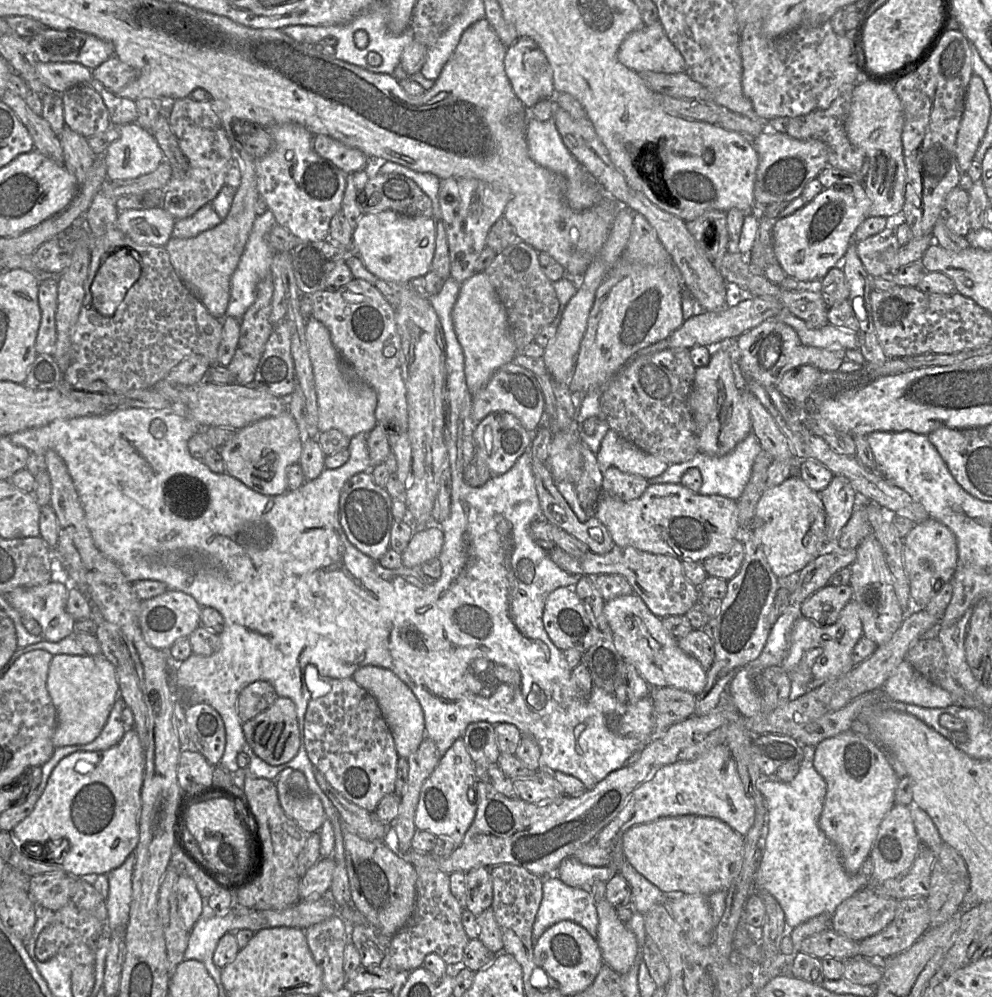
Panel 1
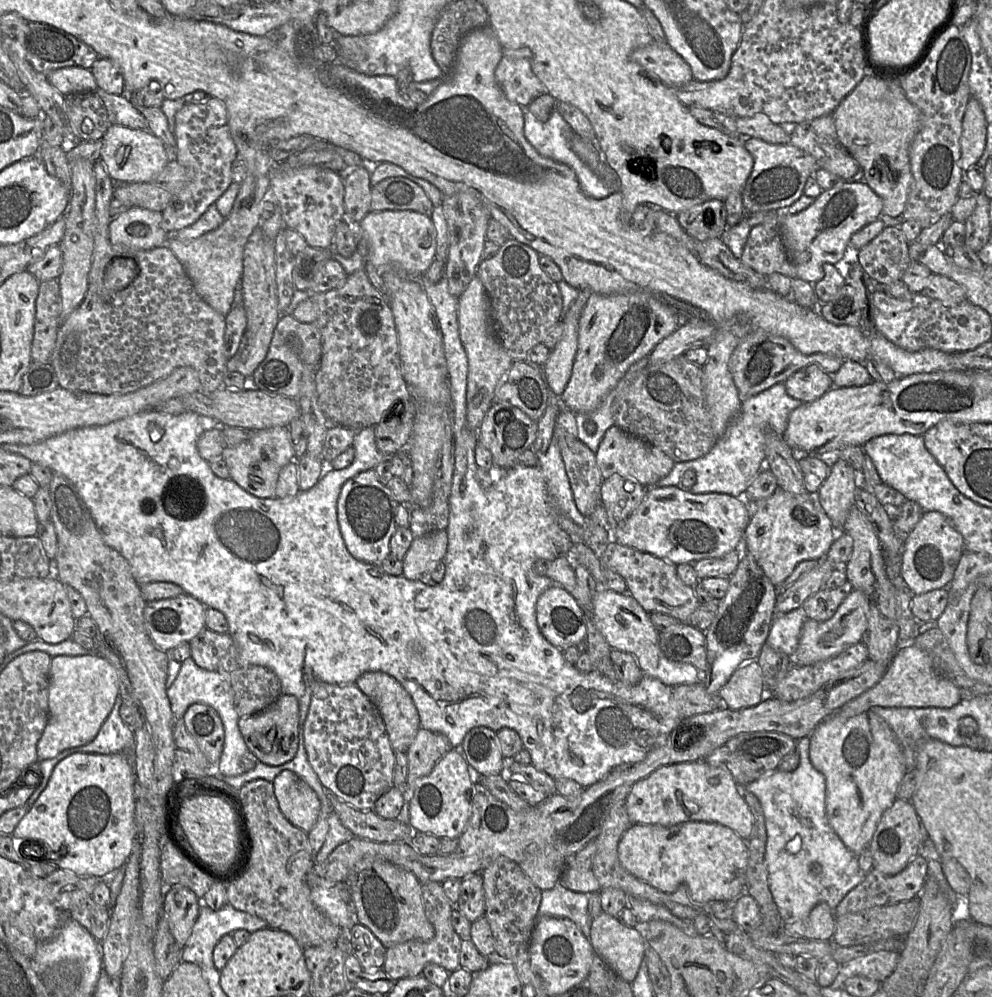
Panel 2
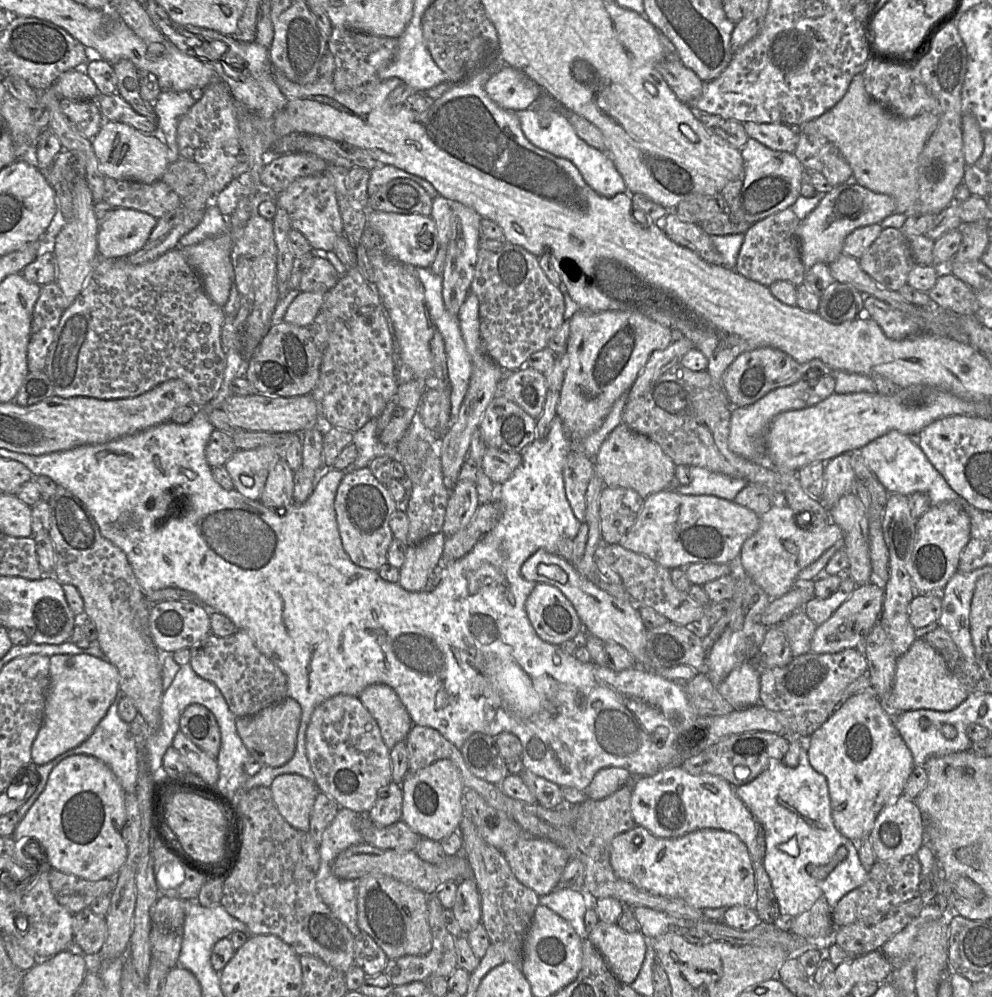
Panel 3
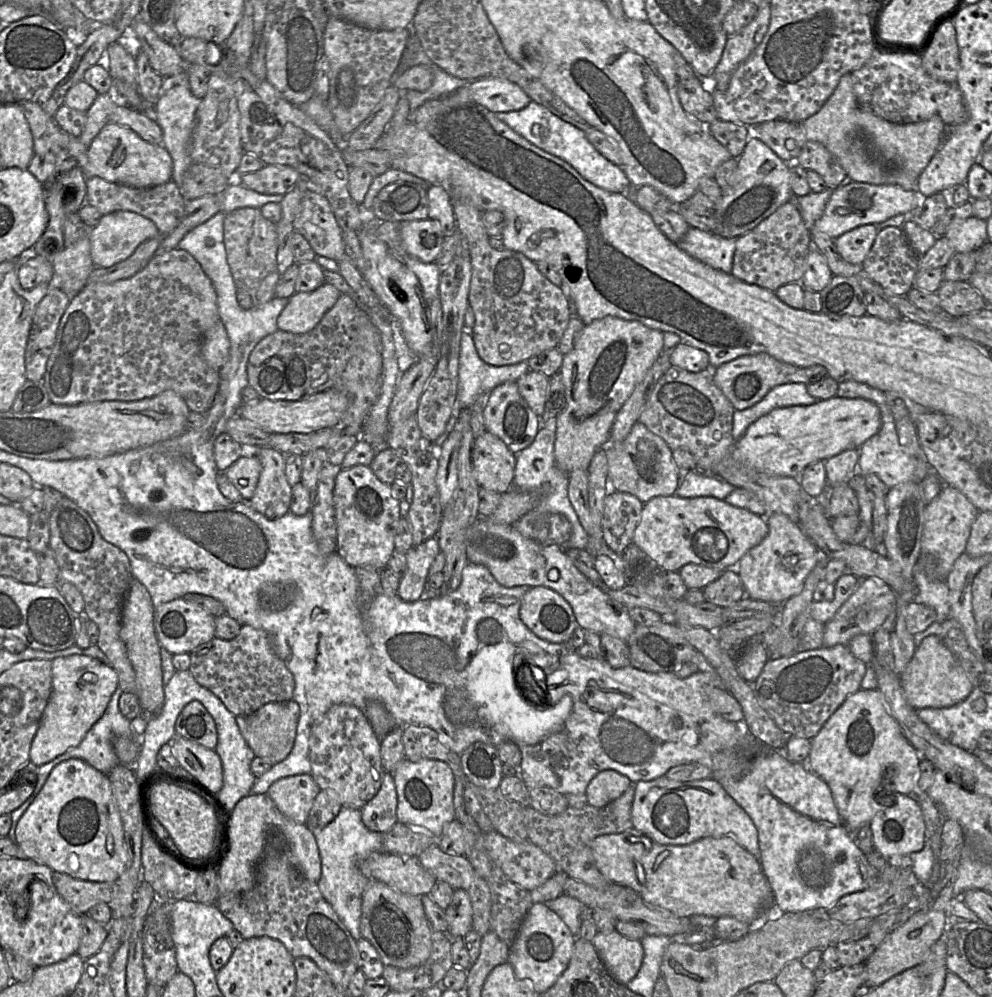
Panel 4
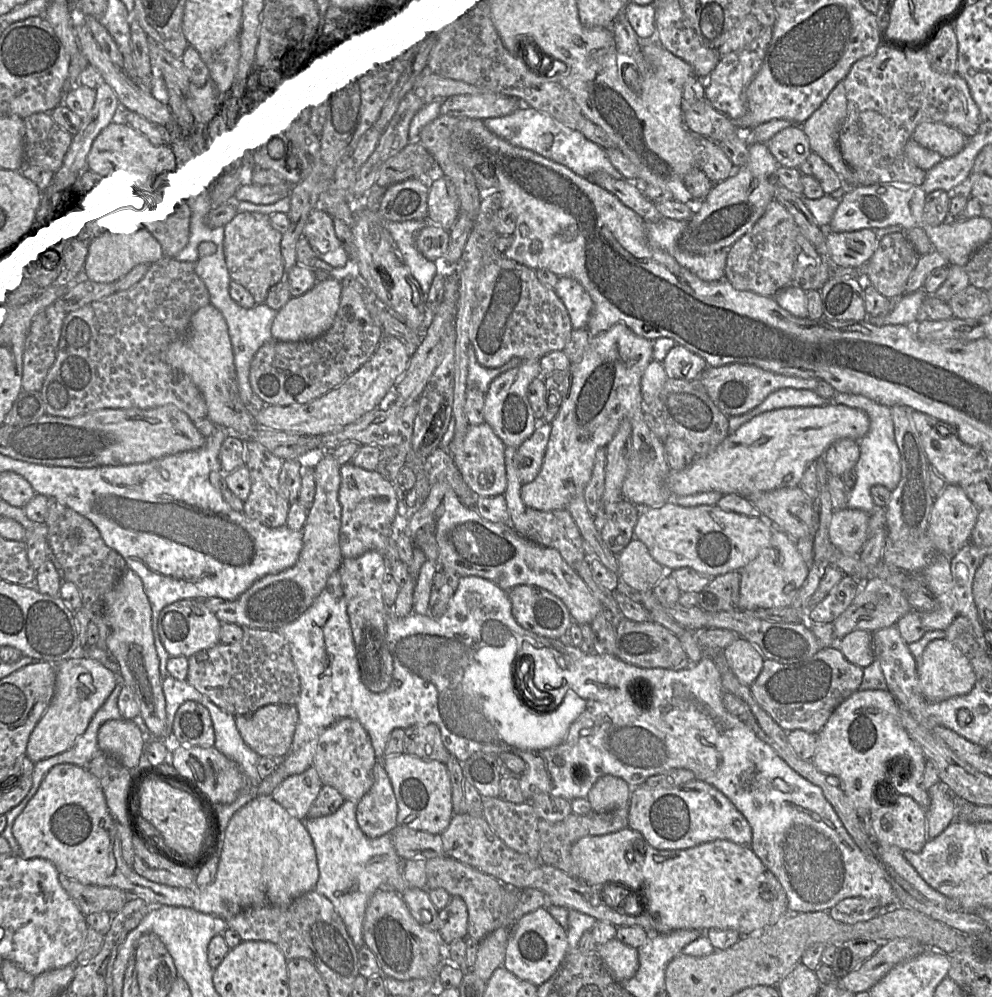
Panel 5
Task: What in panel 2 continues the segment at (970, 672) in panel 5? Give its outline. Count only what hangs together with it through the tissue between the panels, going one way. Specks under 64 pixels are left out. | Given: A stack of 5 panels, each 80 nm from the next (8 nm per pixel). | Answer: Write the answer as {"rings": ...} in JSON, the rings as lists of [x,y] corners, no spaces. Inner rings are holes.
{"rings":[[[913,643],[900,645],[883,678],[870,690],[844,705],[831,717],[846,721],[871,708],[952,708],[962,700],[957,686],[935,668],[932,656]]]}

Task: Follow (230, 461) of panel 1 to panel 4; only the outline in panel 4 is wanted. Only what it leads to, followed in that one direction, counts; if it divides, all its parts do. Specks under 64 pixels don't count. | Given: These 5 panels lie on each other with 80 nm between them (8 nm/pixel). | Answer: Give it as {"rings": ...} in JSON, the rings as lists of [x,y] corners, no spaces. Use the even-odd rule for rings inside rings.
{"rings":[[[246,453],[235,461],[226,471],[226,475],[246,501],[253,497],[262,471],[259,458]]]}

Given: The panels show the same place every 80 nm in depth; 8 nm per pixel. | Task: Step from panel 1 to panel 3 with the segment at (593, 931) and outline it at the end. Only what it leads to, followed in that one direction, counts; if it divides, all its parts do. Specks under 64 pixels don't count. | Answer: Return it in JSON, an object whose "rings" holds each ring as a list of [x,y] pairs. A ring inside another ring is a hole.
{"rings":[[[571,888],[554,889],[551,893],[540,896],[539,904],[565,919],[581,939],[589,938],[584,924],[585,897],[580,891]]]}

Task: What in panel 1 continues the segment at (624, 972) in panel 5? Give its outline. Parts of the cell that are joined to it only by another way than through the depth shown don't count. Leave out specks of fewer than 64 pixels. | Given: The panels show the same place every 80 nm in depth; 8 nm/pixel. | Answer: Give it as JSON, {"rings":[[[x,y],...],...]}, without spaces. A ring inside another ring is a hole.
{"rings":[[[603,898],[595,903],[598,914],[596,941],[604,963],[620,975],[629,971],[637,953],[635,934],[623,923],[612,904]]]}

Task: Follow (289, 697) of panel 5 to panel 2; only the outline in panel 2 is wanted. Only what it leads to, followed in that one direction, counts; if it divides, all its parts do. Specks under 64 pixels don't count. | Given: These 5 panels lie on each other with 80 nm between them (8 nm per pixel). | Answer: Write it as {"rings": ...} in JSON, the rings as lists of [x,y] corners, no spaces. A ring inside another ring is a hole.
{"rings":[[[205,628],[190,641],[190,646],[191,658],[199,667],[229,677],[234,706],[239,717],[263,711],[283,694],[281,682],[271,669],[261,665],[243,664],[235,639],[229,632],[217,633]]]}

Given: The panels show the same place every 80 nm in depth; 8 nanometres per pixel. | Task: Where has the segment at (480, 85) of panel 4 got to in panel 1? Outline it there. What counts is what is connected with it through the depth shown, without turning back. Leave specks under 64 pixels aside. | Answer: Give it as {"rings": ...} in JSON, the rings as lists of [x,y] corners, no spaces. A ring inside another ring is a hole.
{"rings":[[[521,37],[507,47],[504,67],[514,94],[526,108],[531,109],[542,99],[554,98],[552,68],[532,38]]]}

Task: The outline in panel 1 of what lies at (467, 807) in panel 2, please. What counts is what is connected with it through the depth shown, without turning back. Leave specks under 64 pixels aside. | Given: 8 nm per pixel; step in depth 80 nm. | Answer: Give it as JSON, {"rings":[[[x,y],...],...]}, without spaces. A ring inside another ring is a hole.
{"rings":[[[458,738],[441,757],[439,764],[424,782],[415,813],[415,826],[438,835],[449,836],[459,845],[473,823],[478,804],[478,779],[475,763],[469,754],[464,738]],[[476,787],[475,801],[469,801],[468,790]]]}

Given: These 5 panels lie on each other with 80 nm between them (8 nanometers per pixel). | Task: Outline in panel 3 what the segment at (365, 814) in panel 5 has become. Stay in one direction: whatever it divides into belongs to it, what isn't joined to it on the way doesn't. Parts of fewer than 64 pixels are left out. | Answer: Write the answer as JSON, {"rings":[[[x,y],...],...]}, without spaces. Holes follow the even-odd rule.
{"rings":[[[391,781],[378,795],[366,816],[378,826],[388,826],[402,817],[403,791],[400,784]]]}

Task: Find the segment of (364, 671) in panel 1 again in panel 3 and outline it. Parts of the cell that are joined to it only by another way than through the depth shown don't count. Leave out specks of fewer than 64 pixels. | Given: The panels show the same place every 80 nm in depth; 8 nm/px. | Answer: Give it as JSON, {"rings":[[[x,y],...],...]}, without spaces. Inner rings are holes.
{"rings":[[[382,683],[371,684],[361,692],[359,698],[377,721],[389,749],[406,740],[414,723],[392,687]]]}

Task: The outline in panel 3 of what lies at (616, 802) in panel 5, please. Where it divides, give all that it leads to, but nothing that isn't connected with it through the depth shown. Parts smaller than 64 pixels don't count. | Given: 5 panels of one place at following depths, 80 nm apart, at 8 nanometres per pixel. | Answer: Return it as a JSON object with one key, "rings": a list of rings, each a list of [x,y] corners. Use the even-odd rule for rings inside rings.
{"rings":[[[607,767],[599,770],[584,791],[588,799],[593,801],[603,800],[626,784],[633,782],[632,774],[620,767]]]}

